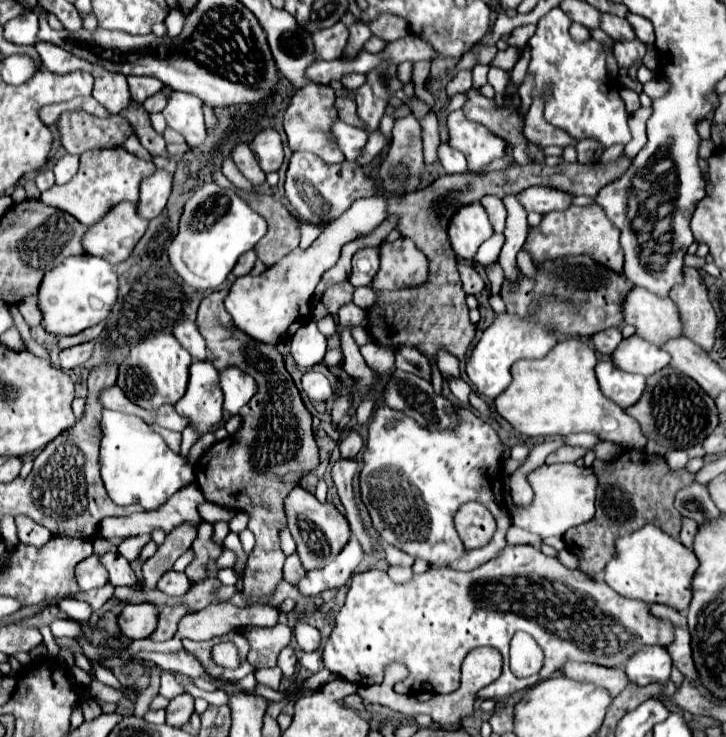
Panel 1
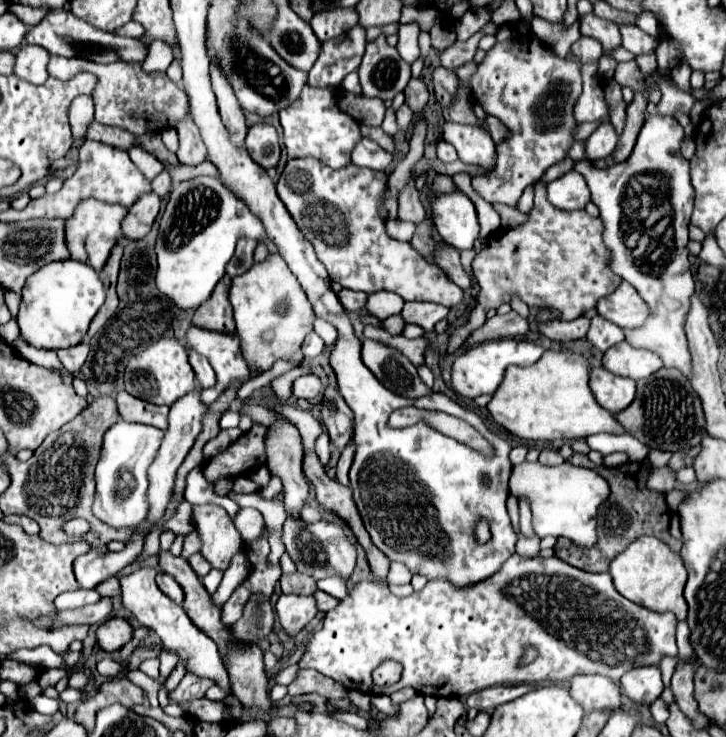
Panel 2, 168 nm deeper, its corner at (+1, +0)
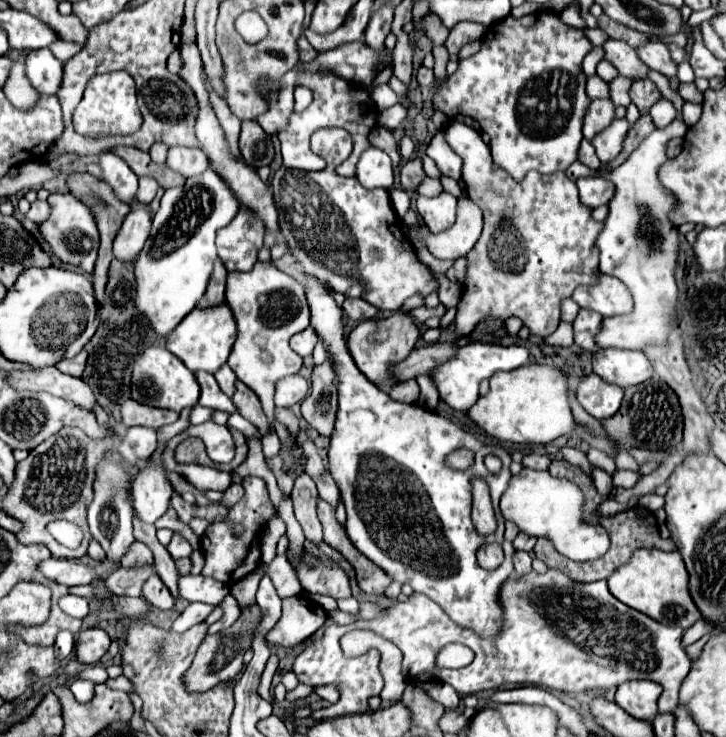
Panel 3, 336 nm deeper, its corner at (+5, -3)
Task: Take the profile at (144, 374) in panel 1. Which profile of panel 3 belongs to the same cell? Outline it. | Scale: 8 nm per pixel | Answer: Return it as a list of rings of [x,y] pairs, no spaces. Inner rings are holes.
[[[149,346],[135,360],[133,376],[131,376],[131,398],[147,406],[181,412],[185,406],[197,404],[199,384],[195,380],[195,374],[177,356],[173,356],[165,346]]]

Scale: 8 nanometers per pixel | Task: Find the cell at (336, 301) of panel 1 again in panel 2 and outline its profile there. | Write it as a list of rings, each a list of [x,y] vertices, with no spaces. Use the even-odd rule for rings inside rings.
[[[341,289],[339,293],[339,301],[343,303],[343,307],[347,311],[361,311],[365,309],[367,303],[367,295],[363,291],[351,291],[351,289]]]

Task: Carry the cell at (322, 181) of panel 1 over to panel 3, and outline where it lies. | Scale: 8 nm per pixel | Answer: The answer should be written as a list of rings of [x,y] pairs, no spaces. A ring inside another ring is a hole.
[[[285,166],[273,174],[271,188],[275,206],[279,210],[279,226],[285,234],[283,238],[293,248],[293,256],[303,266],[303,270],[315,274],[331,292],[341,292],[347,298],[363,298],[379,310],[395,312],[401,310],[409,296],[421,294],[425,298],[427,294],[439,290],[437,280],[431,276],[429,268],[418,260],[409,238],[403,234],[387,190],[367,190],[355,176],[339,176],[333,168],[303,172]]]

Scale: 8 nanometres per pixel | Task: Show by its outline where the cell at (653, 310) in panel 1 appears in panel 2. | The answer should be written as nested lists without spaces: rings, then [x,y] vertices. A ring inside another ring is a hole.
[[[621,281],[613,293],[599,299],[595,309],[599,315],[619,325],[621,329],[639,327],[647,317],[647,305],[643,299],[639,299],[639,293],[627,281]]]

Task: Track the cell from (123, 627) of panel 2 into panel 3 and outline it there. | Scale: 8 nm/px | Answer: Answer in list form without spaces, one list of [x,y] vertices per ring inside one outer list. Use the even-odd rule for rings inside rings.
[[[89,628],[79,632],[79,642],[77,642],[77,660],[83,664],[97,664],[101,656],[109,650],[111,638],[105,630],[101,628]]]

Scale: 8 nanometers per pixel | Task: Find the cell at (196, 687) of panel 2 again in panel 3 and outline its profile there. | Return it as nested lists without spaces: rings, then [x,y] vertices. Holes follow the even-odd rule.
[[[259,604],[245,606],[241,608],[241,616],[233,626],[229,626],[227,630],[221,630],[219,634],[207,634],[191,662],[191,668],[185,674],[187,692],[205,692],[205,690],[211,690],[211,686],[235,680],[235,676],[241,674],[245,668],[243,656],[251,648],[251,638],[255,638],[255,632],[261,620],[263,620],[263,610]]]

